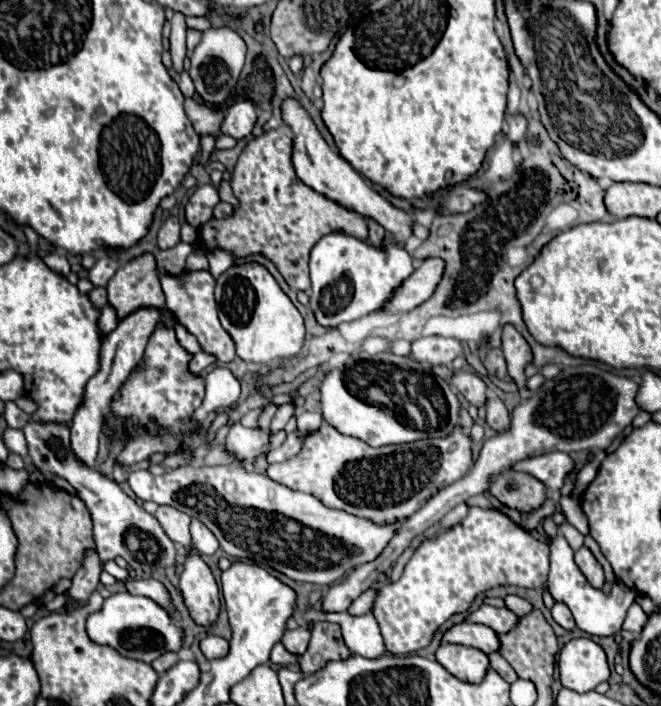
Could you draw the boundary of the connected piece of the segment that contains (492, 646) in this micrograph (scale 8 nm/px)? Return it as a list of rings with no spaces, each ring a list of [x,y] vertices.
[[[462,622],[462,624],[450,626],[442,634],[442,644],[448,644],[448,642],[472,646],[472,648],[482,650],[484,654],[496,652],[500,648],[500,640],[492,628],[488,628],[484,624],[472,624],[472,622]]]

